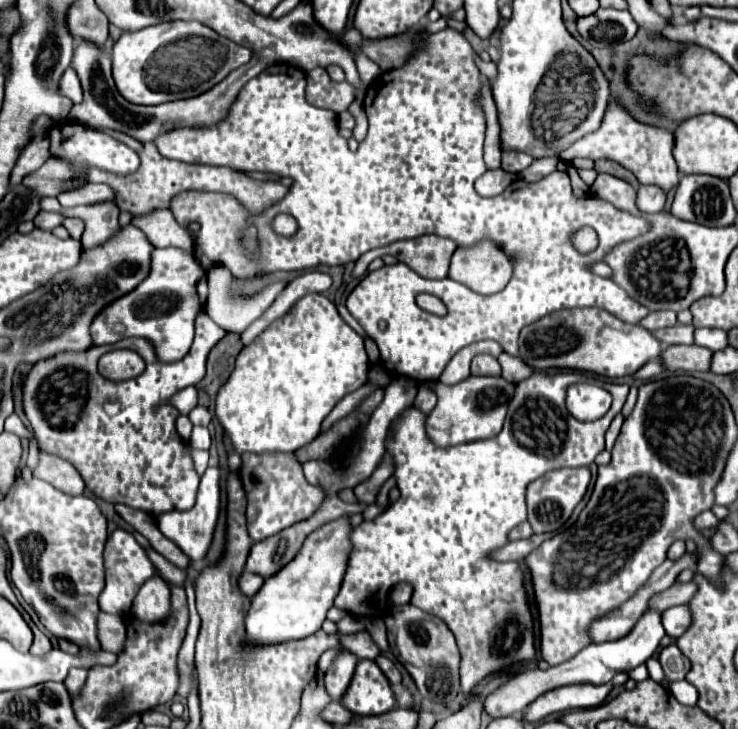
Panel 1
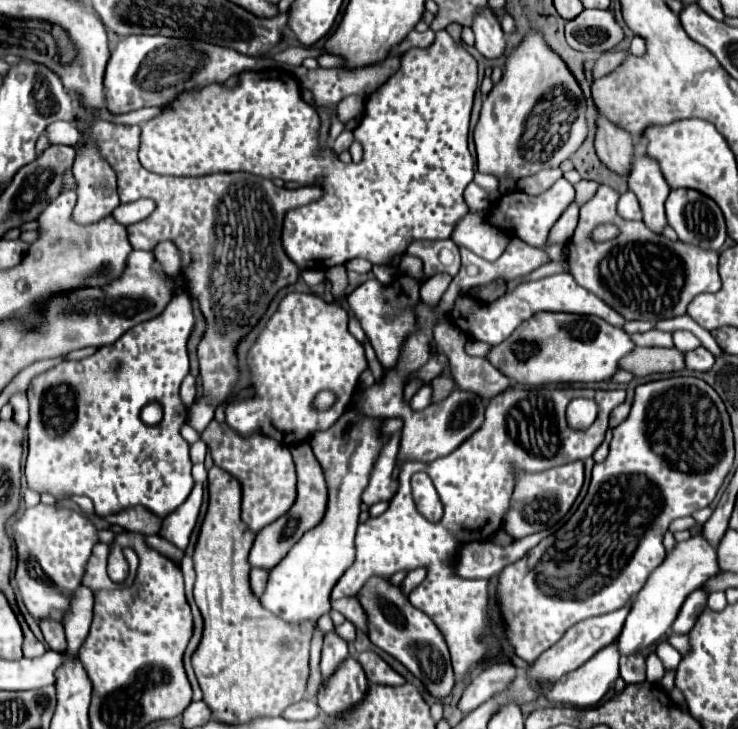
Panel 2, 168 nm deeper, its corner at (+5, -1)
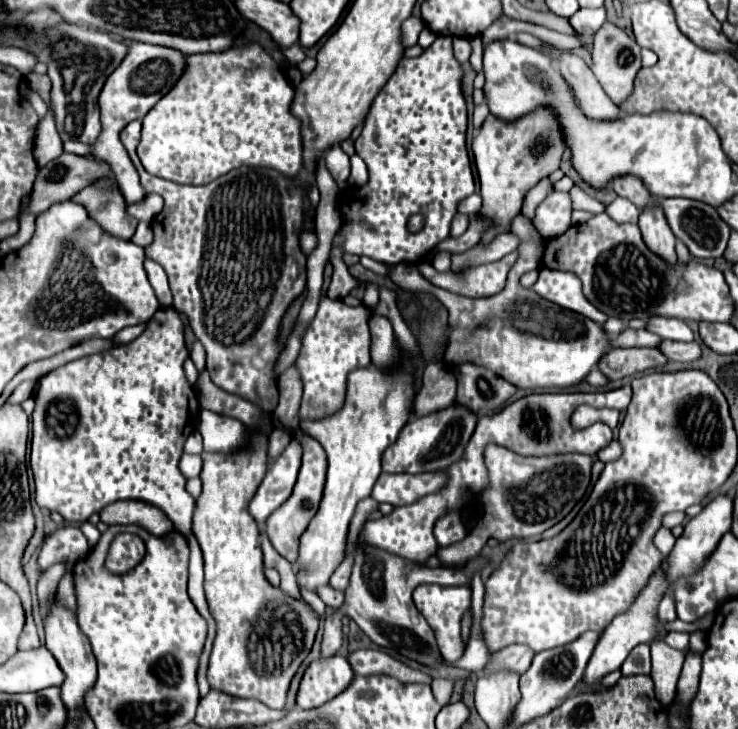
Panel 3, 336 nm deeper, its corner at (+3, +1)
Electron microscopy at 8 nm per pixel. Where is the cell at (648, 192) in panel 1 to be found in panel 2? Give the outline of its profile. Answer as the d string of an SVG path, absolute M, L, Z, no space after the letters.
M626 191L620 201L618 201L618 213L624 219L642 219L642 211L640 211L640 203L638 197L632 191Z

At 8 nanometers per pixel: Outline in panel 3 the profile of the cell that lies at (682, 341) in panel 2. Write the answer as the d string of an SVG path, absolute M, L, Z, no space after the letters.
M650 317L646 323L646 329L650 333L656 333L662 339L672 339L672 341L692 341L694 335L690 327L676 317Z

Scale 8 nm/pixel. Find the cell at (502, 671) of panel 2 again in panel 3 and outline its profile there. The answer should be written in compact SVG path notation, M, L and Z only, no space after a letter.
M510 645L510 647L504 647L502 651L494 653L484 671L512 669L512 671L516 671L516 673L522 675L530 667L534 655L536 653L530 647L526 647L526 645Z

